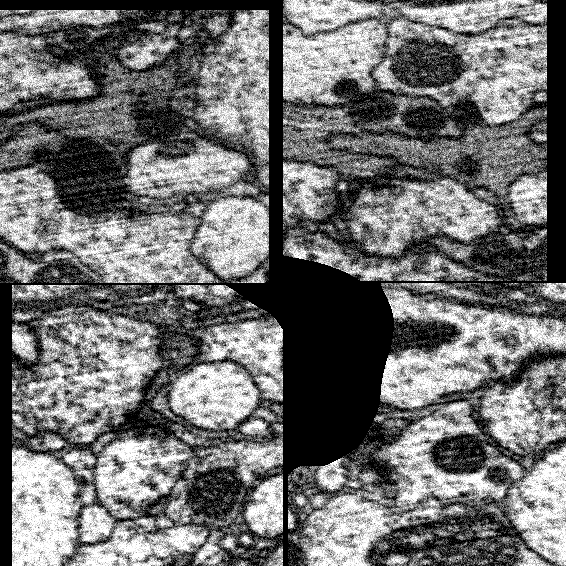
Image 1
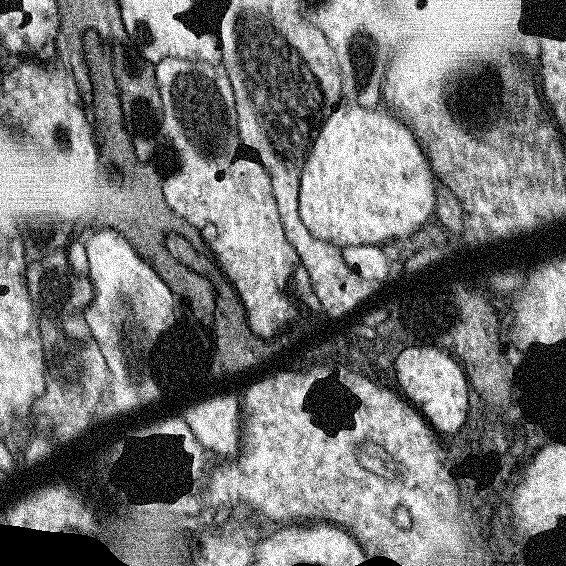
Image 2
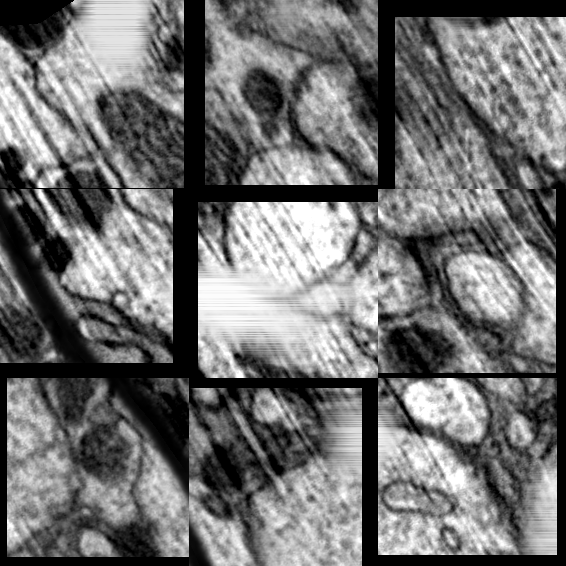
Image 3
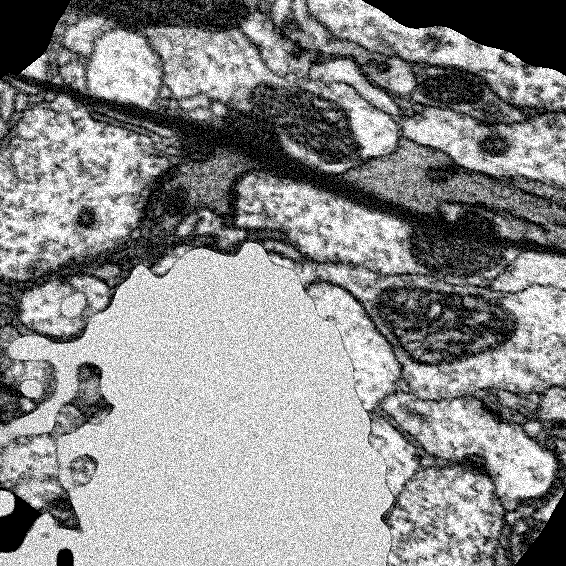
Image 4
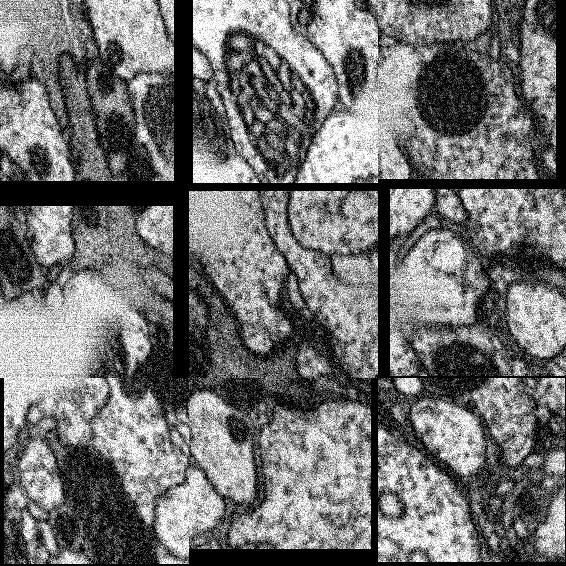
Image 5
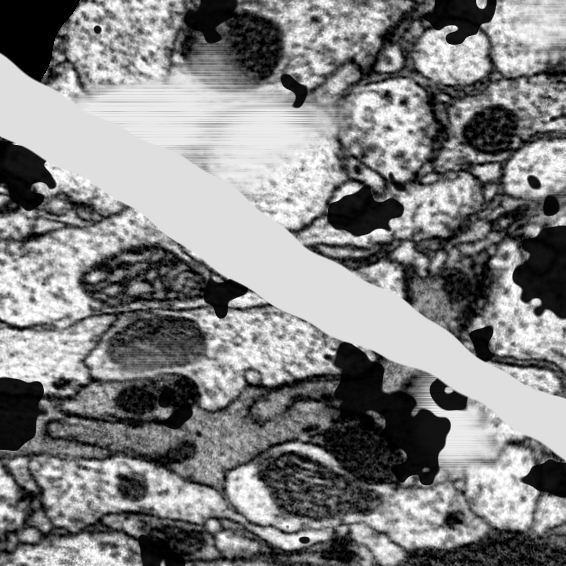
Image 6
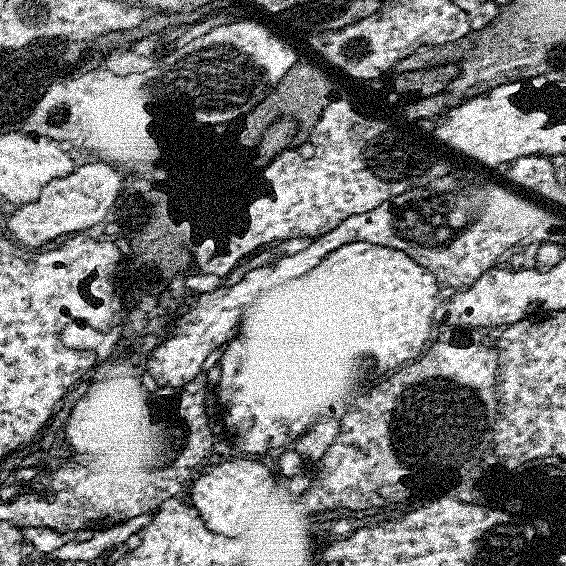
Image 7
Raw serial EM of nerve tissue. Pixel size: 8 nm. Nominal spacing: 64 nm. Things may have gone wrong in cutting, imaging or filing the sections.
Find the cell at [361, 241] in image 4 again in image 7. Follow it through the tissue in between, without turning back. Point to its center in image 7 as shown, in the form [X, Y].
[359, 163]

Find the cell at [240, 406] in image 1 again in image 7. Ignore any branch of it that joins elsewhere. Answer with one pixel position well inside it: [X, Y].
[227, 500]

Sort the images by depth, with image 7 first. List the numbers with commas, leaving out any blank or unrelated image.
7, 6, 4, 5, 2, 3, 1

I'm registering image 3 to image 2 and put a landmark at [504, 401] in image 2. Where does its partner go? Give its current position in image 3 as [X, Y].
[522, 397]

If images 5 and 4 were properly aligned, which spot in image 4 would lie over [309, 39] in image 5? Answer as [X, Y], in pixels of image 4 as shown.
[473, 393]

